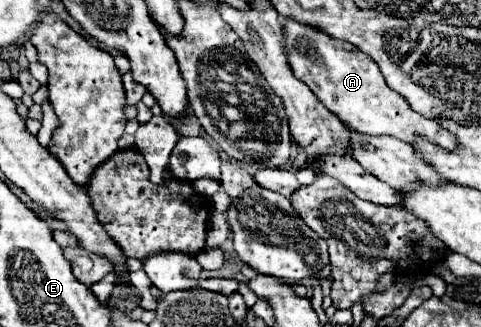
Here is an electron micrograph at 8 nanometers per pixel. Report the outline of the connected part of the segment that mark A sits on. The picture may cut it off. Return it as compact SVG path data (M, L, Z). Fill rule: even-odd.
M285 19L283 37L285 53L295 77L305 81L319 101L349 127L367 135L391 135L405 143L411 143L413 135L425 135L447 151L455 149L455 137L437 121L413 111L397 91L389 89L377 63L355 45L349 45L349 41L333 39L321 29L295 19Z

